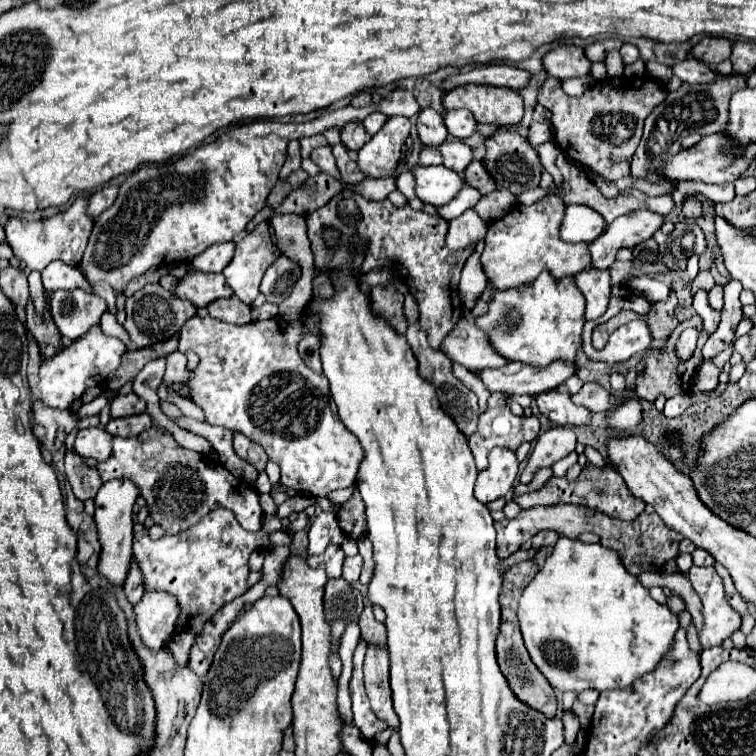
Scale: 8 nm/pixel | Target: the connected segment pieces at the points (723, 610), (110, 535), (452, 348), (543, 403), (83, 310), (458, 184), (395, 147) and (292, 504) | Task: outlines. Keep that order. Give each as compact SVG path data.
M692 566L688 580L702 598L704 628L698 632L702 648L720 646L722 640L730 638L742 626L742 616L728 604L724 594L722 578L714 568Z
M112 480L102 484L98 490L94 502L96 502L96 512L94 512L94 522L98 528L98 540L102 546L100 560L98 560L98 574L106 578L112 586L124 586L126 576L132 566L132 542L134 542L134 532L132 532L132 506L138 498L138 488L130 484L130 480Z
M464 312L464 316L458 320L456 328L444 338L440 350L452 360L468 370L478 370L478 368L500 368L506 364L502 356L498 356L482 330L474 326L474 314Z
M550 390L540 394L538 408L558 426L568 426L568 428L588 426L592 420L592 412L584 406L576 406L566 390Z
M82 288L56 290L50 296L50 314L60 334L68 340L80 338L90 326L100 322L106 304L96 294L88 294Z
M418 166L416 176L416 196L424 204L444 206L456 198L456 194L466 186L464 176L446 166Z
M390 116L384 128L370 138L358 152L358 166L366 178L394 176L404 140L410 134L410 120L406 116Z
M296 494L292 498L288 498L284 504L278 506L278 516L280 518L286 518L290 512L300 512L308 506L314 506L316 504L316 498L314 496L308 496L308 494Z

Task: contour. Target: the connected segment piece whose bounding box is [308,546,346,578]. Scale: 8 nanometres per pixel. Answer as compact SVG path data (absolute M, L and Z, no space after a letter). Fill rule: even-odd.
M328 546L322 556L308 556L308 564L312 568L318 568L320 562L326 566L328 578L340 578L342 576L342 562L344 562L344 552L340 546Z

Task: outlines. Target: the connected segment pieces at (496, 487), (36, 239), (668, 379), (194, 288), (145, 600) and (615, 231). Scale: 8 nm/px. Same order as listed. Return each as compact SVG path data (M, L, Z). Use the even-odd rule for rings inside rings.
M494 448L490 452L490 466L478 472L474 496L482 504L506 496L514 486L514 480L518 476L518 466L520 462L514 452L510 452L508 448Z
M76 198L70 210L56 214L56 218L50 218L44 222L24 222L20 218L10 218L8 224L4 226L6 240L12 246L14 256L20 262L24 262L30 270L42 272L52 260L62 260L70 266L78 266L78 260L82 258L82 252L88 244L88 236L94 226L94 218L86 210L88 210L88 200Z
M694 316L694 318L686 320L686 322L680 322L678 328L670 334L670 340L664 342L664 354L662 354L662 356L654 356L654 354L646 354L646 356L644 356L646 368L644 368L644 374L638 376L638 380L636 380L636 394L638 394L638 398L654 402L658 394L664 394L666 398L672 398L672 396L676 396L676 394L688 392L690 380L692 380L692 376L694 376L694 370L696 370L698 364L702 362L702 346L704 346L706 340L708 340L708 332L702 330L702 320L698 320L698 316ZM686 328L696 328L696 330L698 330L698 346L696 346L694 354L692 354L688 360L680 362L680 358L676 356L676 342L678 342L678 336L680 336Z
M192 272L178 282L176 296L182 300L190 300L196 308L206 308L210 302L218 298L230 298L234 292L226 284L222 274L206 274Z
M148 592L134 606L136 630L148 650L160 650L170 640L174 620L178 618L178 604L164 592Z
M634 210L626 216L616 218L606 232L590 244L590 254L592 254L592 266L598 270L610 268L614 262L616 250L626 246L632 248L648 238L654 236L664 224L664 216L650 212L650 210Z

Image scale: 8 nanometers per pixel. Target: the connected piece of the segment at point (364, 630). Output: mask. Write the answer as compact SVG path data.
M366 606L362 610L362 616L360 616L358 624L360 624L360 638L368 646L382 646L382 644L386 644L386 626L374 618L370 606Z

